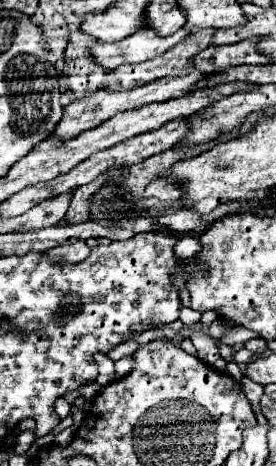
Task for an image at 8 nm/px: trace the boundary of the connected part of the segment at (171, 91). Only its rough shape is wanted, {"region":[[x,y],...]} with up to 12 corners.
{"region":[[208,74],[98,88],[64,106],[52,136],[66,142],[118,112],[188,94]]}

